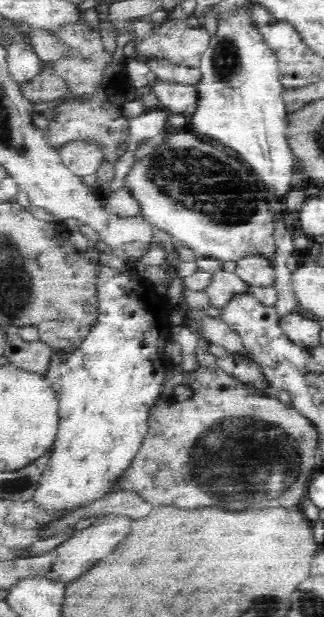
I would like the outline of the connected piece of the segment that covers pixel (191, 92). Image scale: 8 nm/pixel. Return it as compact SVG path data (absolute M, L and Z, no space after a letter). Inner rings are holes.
M156 81L153 93L160 100L160 107L171 114L190 114L199 107L202 94L196 86Z

